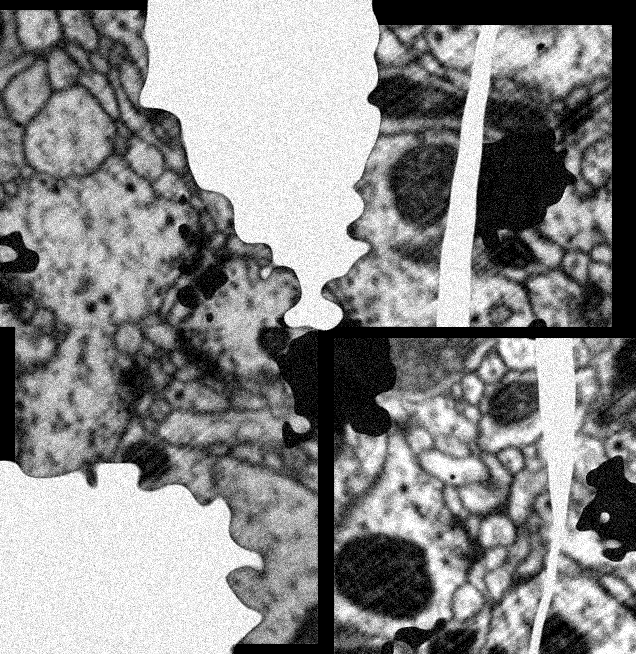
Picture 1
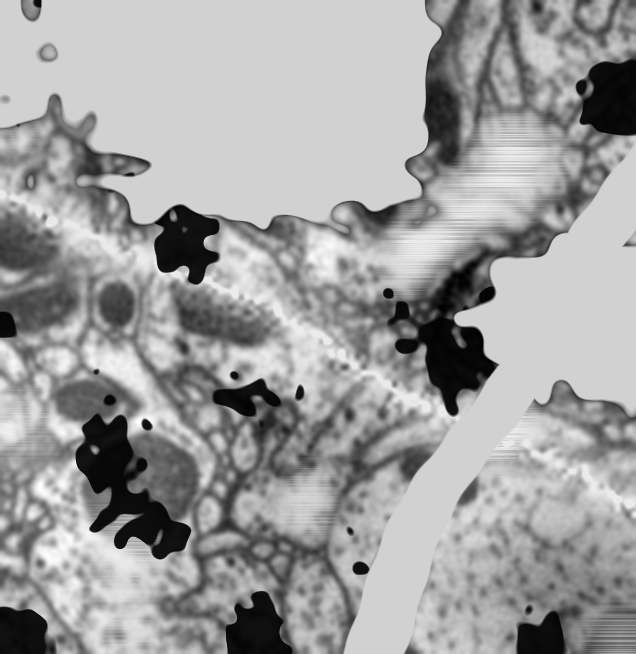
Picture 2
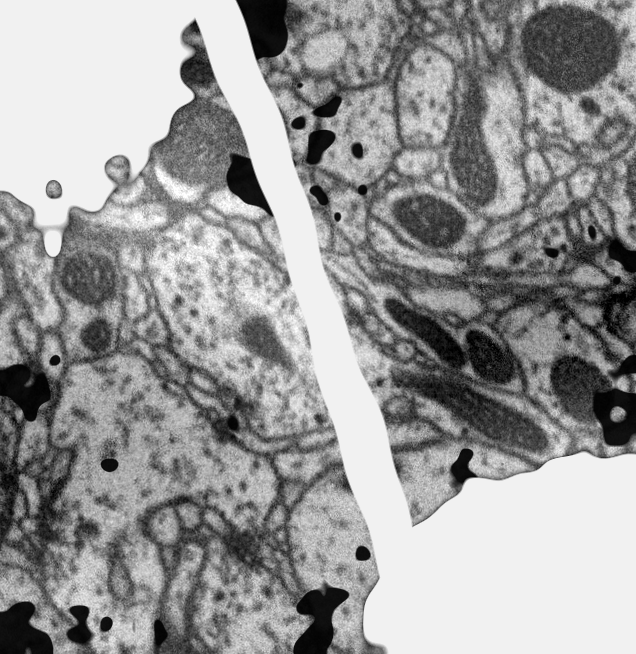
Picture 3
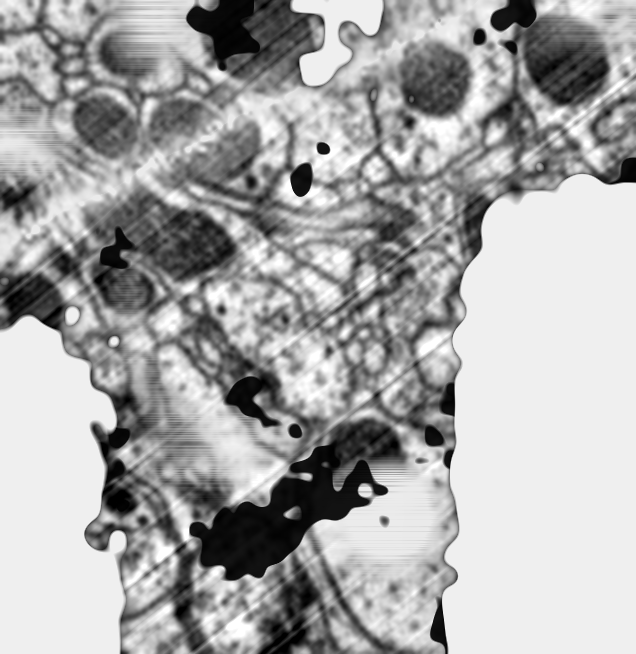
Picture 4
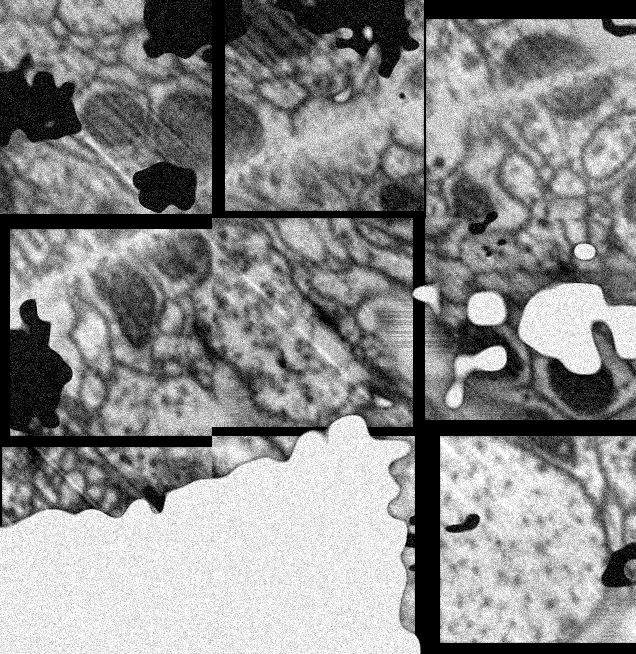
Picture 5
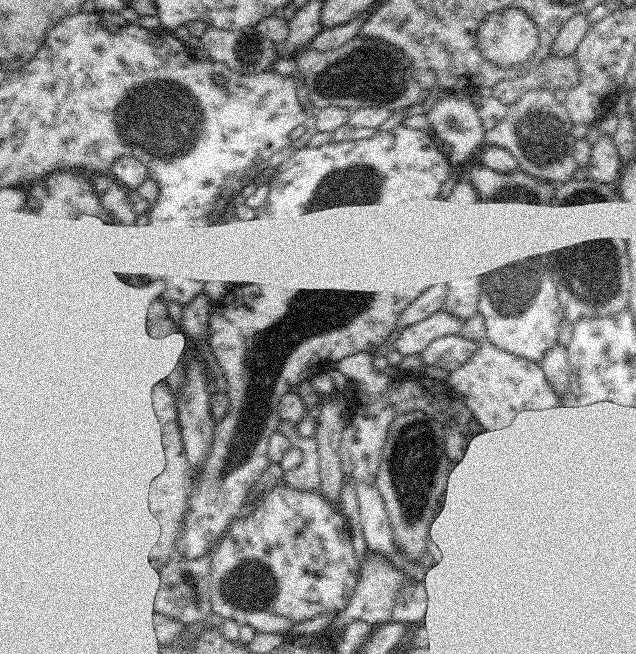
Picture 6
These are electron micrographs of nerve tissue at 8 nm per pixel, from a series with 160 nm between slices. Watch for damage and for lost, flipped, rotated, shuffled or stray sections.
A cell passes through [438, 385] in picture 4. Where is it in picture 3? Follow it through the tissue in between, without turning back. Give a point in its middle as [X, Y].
[477, 352]

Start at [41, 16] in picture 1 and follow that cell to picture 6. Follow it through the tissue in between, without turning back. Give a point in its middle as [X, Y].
[608, 384]

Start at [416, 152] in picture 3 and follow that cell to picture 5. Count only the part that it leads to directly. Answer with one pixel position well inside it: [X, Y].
[398, 163]

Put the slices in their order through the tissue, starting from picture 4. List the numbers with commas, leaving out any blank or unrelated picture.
4, 5, 3, 6, 2, 1

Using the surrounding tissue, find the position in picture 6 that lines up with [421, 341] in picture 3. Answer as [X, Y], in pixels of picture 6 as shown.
[293, 412]

